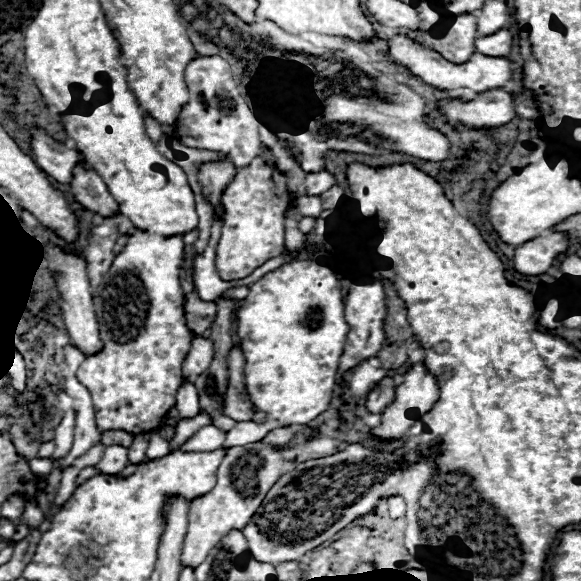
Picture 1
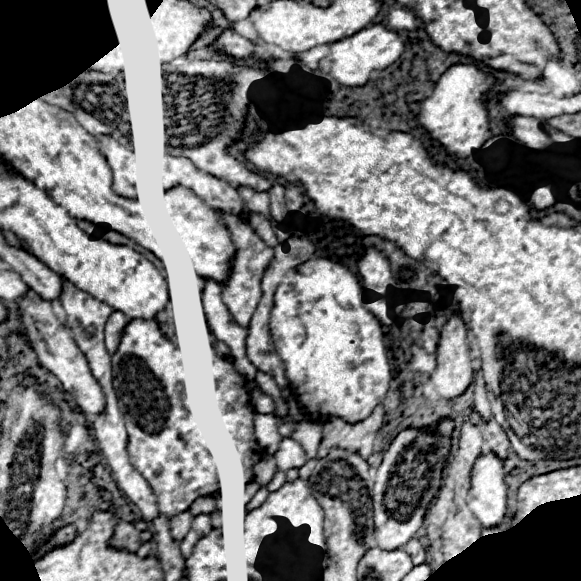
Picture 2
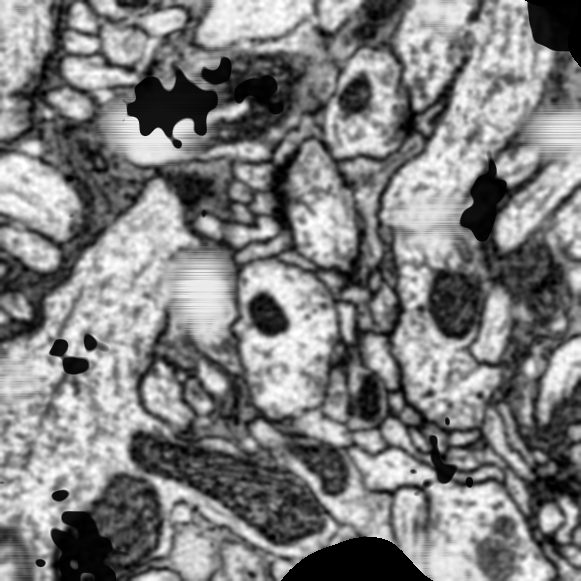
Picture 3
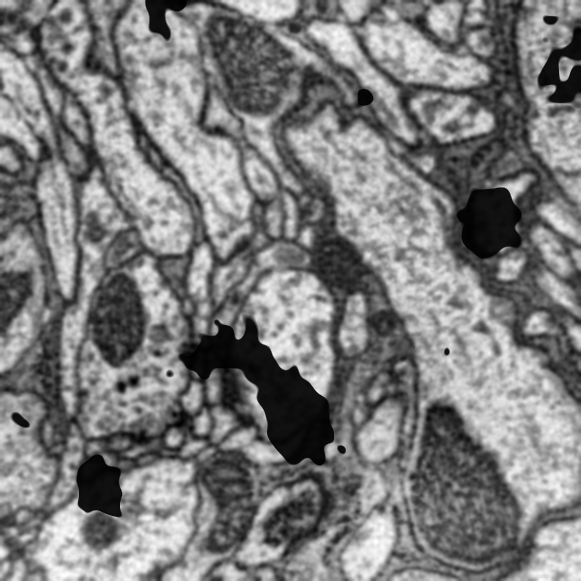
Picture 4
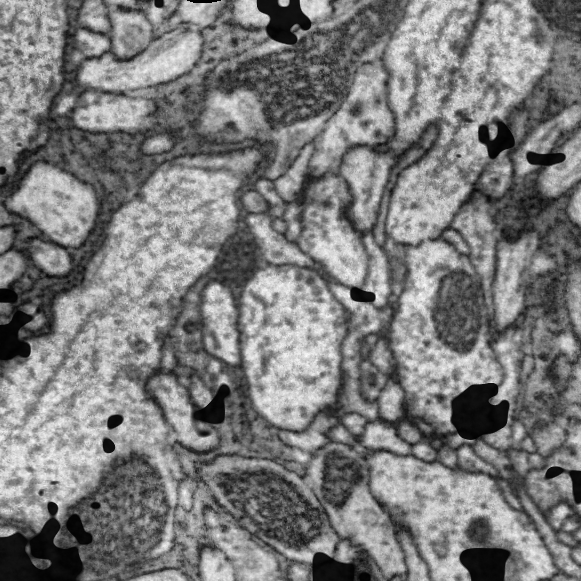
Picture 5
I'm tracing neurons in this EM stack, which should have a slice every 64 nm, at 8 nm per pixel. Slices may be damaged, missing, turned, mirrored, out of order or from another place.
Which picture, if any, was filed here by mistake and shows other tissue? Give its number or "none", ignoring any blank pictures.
none

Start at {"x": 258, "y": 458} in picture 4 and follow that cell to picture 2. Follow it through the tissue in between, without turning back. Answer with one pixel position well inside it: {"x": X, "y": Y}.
{"x": 349, "y": 436}

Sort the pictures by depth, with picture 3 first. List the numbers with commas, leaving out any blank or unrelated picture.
3, 1, 5, 2, 4

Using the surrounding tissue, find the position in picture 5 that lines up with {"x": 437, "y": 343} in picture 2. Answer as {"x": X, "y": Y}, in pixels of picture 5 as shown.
{"x": 199, "y": 401}

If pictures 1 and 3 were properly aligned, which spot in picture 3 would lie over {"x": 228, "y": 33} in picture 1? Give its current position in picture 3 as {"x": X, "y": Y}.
{"x": 352, "y": 33}

